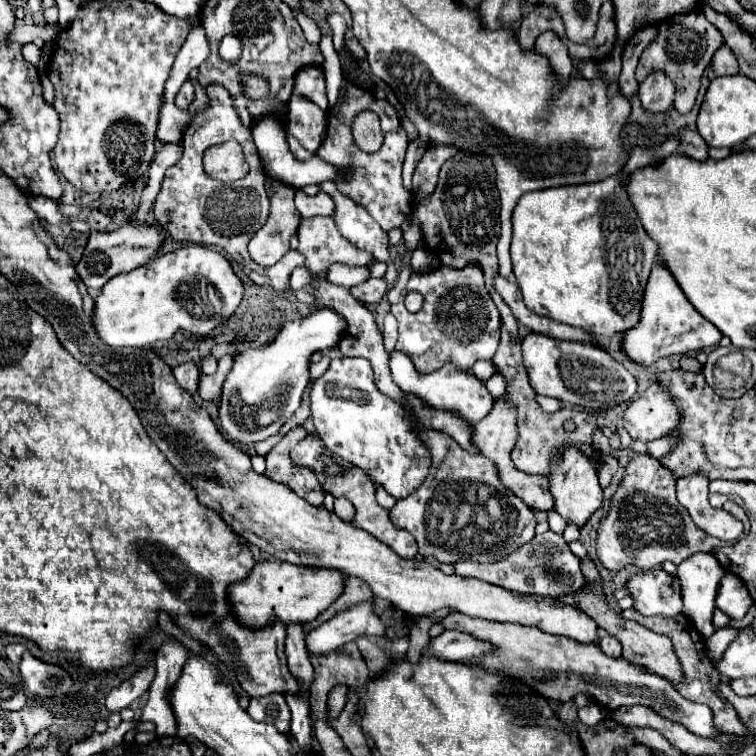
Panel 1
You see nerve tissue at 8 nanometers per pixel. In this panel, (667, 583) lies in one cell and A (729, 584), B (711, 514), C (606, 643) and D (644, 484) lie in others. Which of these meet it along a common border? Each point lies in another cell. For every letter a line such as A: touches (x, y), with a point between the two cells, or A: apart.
A: apart
B: apart
C: apart
D: touches (650, 569)

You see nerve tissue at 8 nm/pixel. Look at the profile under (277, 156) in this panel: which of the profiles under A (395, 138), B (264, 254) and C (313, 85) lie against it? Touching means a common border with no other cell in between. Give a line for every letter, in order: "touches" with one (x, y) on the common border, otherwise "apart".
A: touches (334, 165)
B: touches (282, 181)
C: apart

